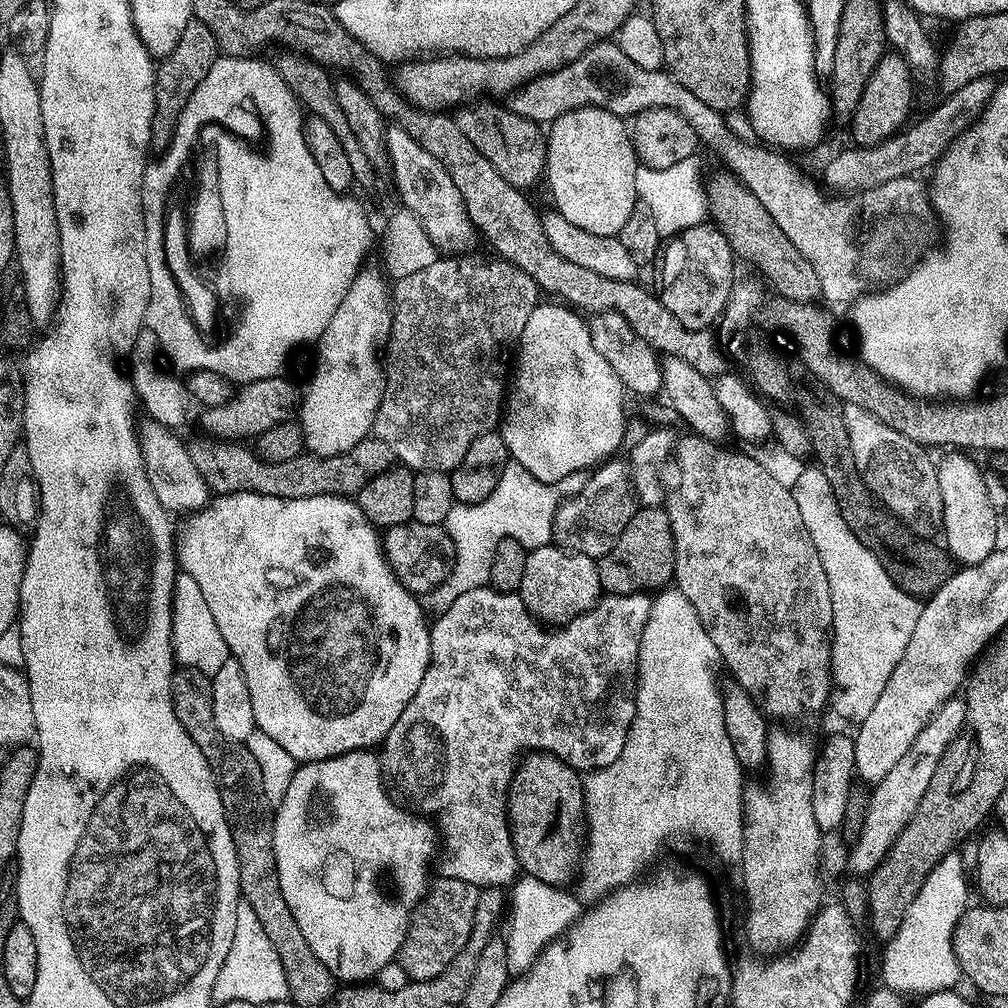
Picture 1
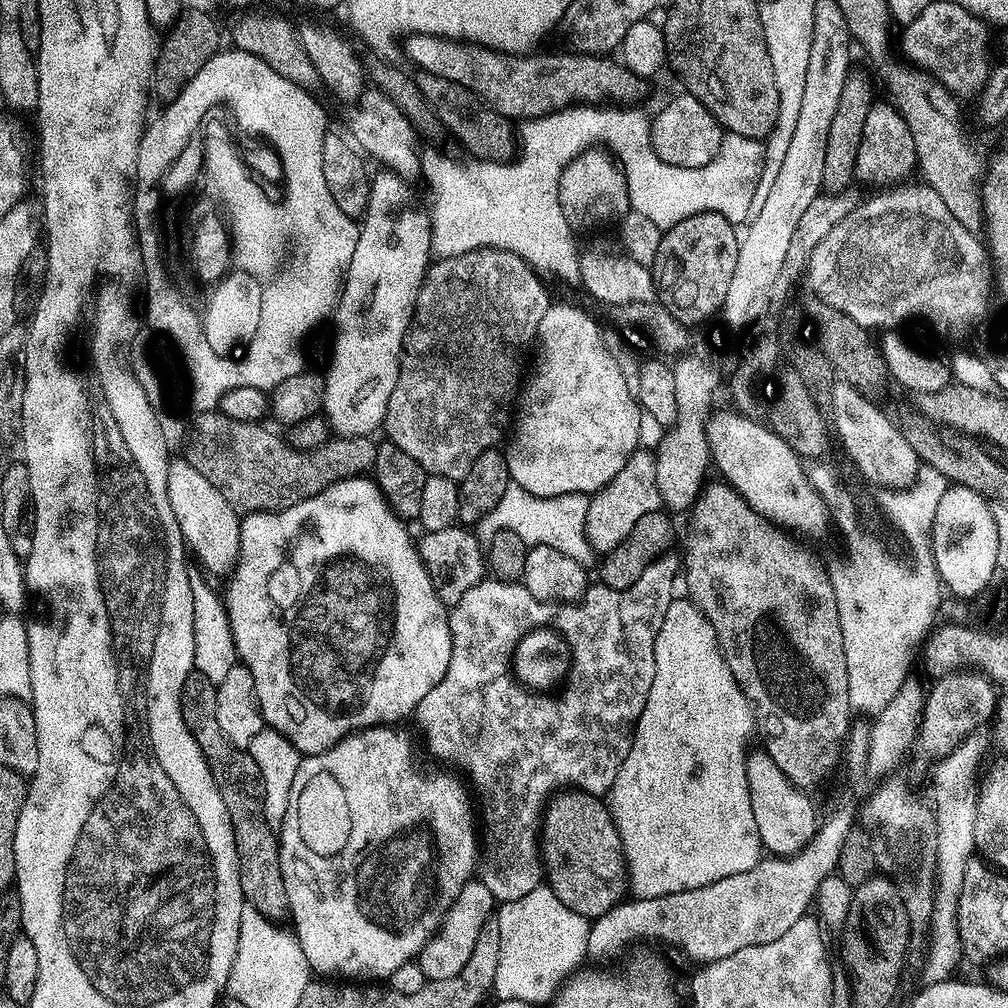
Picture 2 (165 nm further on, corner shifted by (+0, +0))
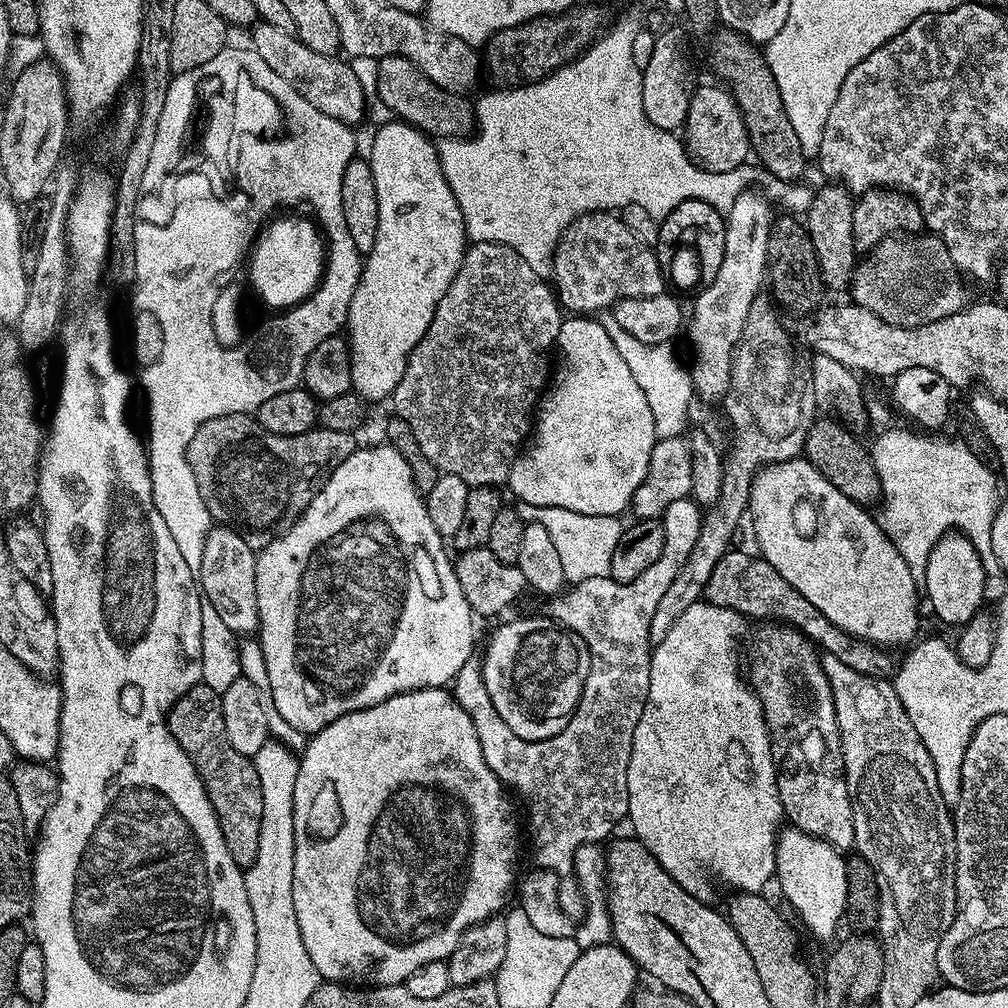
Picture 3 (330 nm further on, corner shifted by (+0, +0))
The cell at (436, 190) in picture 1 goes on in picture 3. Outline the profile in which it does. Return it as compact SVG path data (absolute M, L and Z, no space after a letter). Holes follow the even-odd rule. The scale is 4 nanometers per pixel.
M260 22L251 32L251 47L262 58L262 62L266 62L266 66L270 66L270 70L278 74L278 78L282 78L285 84L298 90L302 98L306 98L315 108L322 110L322 114L341 120L349 126L356 126L360 119L365 119L366 90L359 85L348 62L342 62L336 56L318 54L318 50L310 50L310 46L303 44L286 28Z

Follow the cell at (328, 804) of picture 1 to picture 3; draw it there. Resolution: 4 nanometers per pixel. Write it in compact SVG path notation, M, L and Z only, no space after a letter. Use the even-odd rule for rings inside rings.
M447 687L403 692L369 708L346 714L315 733L305 743L298 759L298 778L294 782L294 914L298 914L298 930L302 930L302 946L306 946L314 970L318 970L325 981L345 986L403 984L418 966L447 960L472 925L481 924L501 911L512 883L514 888L518 880L516 847L520 840L516 837L516 812L504 797L505 785L501 784L494 770L486 766L486 758L482 758L478 730L474 730L470 714L458 706Z

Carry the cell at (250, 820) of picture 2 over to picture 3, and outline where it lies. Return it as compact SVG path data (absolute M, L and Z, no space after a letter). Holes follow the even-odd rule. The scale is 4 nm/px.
M203 682L194 685L169 710L168 729L202 778L210 806L214 806L222 838L226 838L226 846L234 862L241 870L247 870L258 854L262 830L262 788L258 782L258 770L251 759L238 754L238 750L230 746L230 738L226 738L220 698L221 693Z

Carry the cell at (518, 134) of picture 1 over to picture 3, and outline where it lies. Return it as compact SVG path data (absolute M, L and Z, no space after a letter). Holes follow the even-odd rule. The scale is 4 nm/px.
M382 56L378 61L375 95L403 123L419 128L432 138L460 138L473 131L474 108L464 101L467 99L463 95L442 90L442 86L430 82L430 78L426 78L426 74L422 74L422 70L418 70L418 66L406 58Z

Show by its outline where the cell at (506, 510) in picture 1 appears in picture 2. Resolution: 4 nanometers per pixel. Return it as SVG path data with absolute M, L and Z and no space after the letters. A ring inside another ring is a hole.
M509 483L506 494L502 494L498 506L482 524L483 527L488 527L489 533L500 528L509 528L514 530L514 534L518 534L518 538L522 538L524 544L554 546L554 550L574 558L574 562L588 566L594 558L586 528L588 501L589 497L583 492L561 496L535 496L522 490L522 486Z

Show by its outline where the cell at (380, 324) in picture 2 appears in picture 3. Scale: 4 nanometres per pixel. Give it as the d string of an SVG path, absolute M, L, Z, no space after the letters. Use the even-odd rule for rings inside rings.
M403 122L381 124L375 129L375 132L376 137L372 140L370 163L374 178L374 190L378 194L378 238L374 238L374 250L367 253L360 269L360 284L354 290L354 298L350 298L350 310L346 325L346 339L352 358L352 391L366 402L372 402L372 400L387 401L398 386L398 382L402 382L408 354L412 351L412 347L426 334L426 330L434 318L434 310L438 310L438 302L442 302L442 294L446 294L450 282L454 282L454 274L458 274L460 263L464 257L464 249L469 243L468 232L463 228L464 215L458 206L458 198L454 198L454 190L450 190L450 186L442 174L442 166L436 153L436 144L419 128L414 128Z

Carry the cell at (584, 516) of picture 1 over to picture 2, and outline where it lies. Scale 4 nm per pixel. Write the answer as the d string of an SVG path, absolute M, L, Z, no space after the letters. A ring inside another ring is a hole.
M637 450L633 456L628 459L626 466L622 468L608 483L608 485L598 492L591 493L588 501L587 514L587 534L588 541L595 553L603 554L614 550L614 546L618 546L618 542L622 542L630 534L630 530L634 530L636 523L644 517L645 514L654 514L661 511L660 491L658 490L658 474L656 473L656 458L651 451Z

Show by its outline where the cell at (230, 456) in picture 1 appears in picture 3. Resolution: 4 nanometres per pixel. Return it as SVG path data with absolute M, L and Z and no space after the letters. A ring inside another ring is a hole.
M235 412L210 418L190 438L188 461L208 509L220 514L224 504L260 532L283 534L314 502L325 482L358 447L357 437L319 426L297 436L265 432L251 415Z

